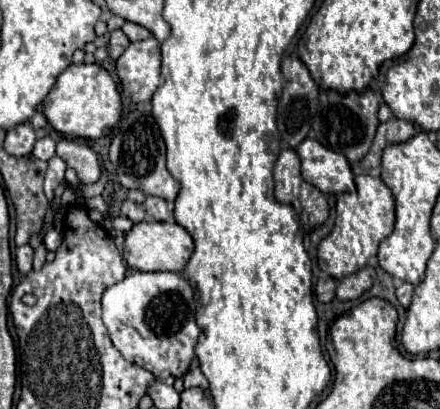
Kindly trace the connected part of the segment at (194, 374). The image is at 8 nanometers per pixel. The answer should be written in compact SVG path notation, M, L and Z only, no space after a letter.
M198 367L196 369L190 369L184 375L184 387L186 389L190 389L190 387L202 387L208 393L208 381L206 381L206 377L202 375L202 371Z

